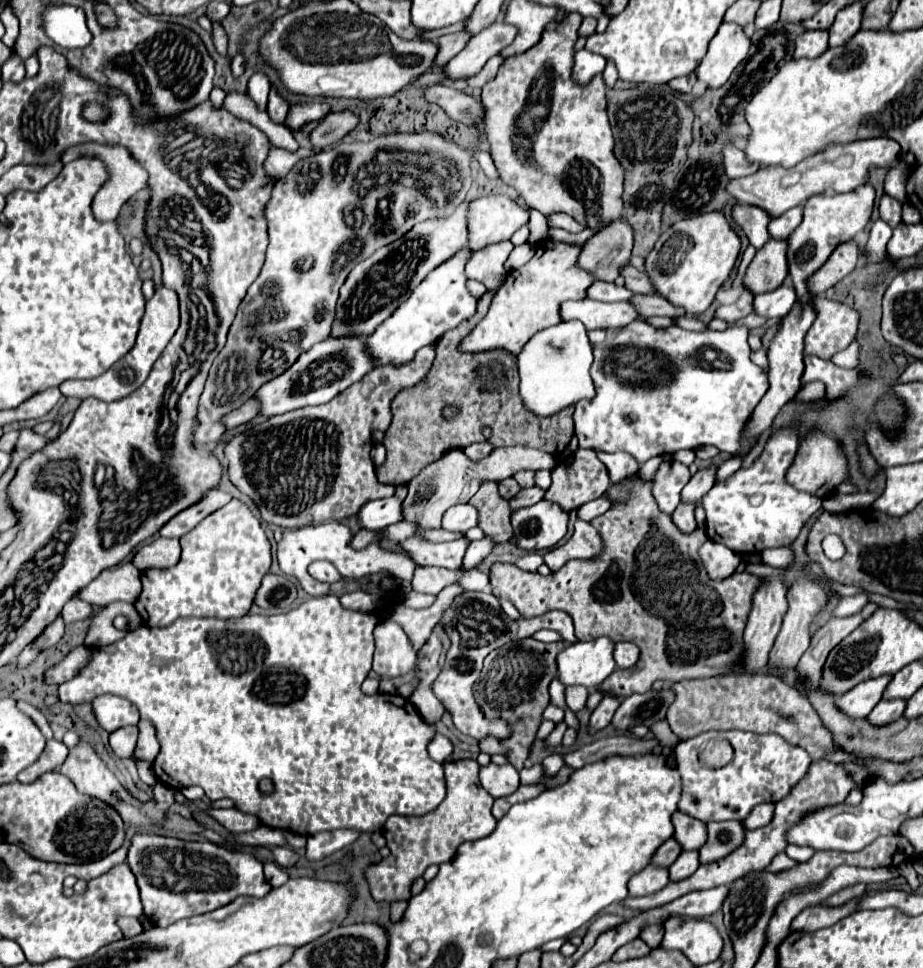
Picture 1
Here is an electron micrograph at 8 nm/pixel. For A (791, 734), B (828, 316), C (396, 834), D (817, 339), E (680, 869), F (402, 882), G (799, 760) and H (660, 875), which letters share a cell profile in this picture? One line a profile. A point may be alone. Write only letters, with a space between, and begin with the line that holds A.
A
B D
C F
E
G
H

